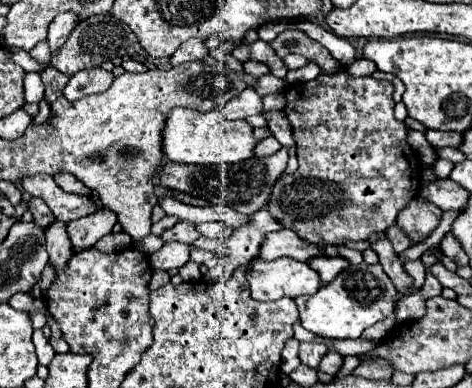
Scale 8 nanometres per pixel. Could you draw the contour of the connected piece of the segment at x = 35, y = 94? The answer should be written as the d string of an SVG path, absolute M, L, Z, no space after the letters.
M28 72L26 78L24 78L24 90L26 90L26 102L38 104L44 98L44 86L42 86L40 74Z

